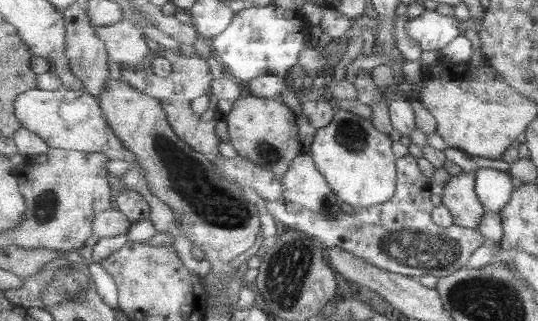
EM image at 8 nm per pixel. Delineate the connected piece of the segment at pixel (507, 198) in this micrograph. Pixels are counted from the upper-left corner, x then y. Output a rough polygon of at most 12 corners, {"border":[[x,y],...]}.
{"border":[[481,168],[476,193],[487,211],[503,210],[515,189],[509,171]]}

